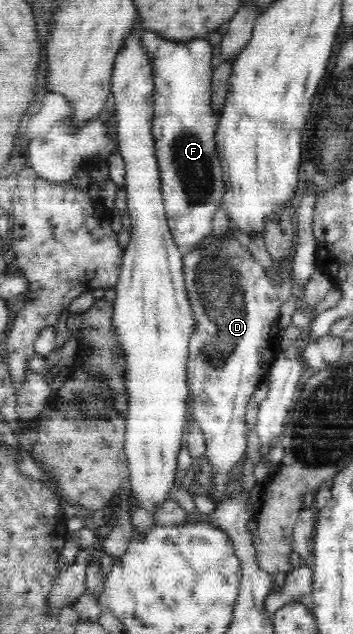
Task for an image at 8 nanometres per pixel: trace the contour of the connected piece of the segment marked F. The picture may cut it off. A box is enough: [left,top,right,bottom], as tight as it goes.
[140,33,225,250]

